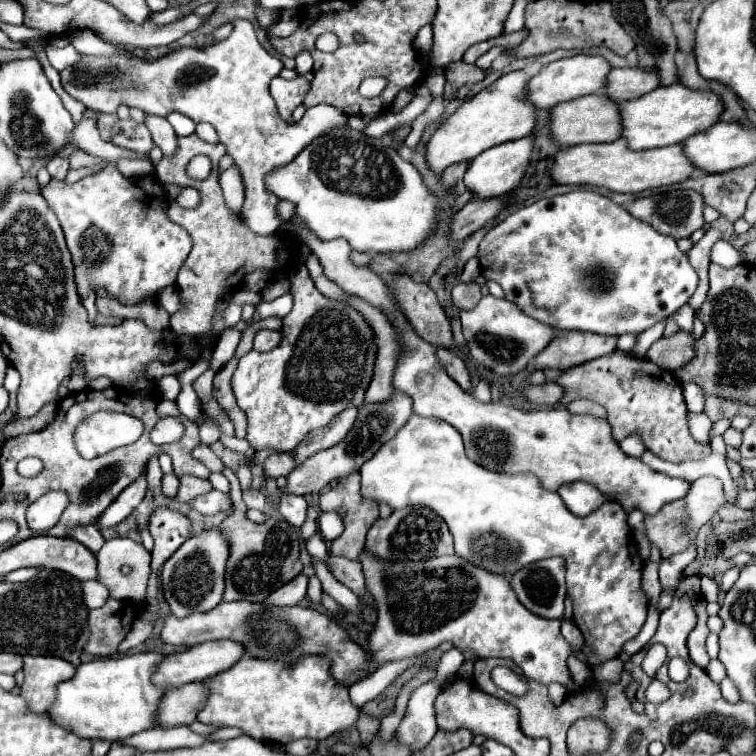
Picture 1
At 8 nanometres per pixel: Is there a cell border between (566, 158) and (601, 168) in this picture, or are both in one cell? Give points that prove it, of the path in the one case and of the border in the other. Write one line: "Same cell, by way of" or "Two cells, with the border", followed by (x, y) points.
Same cell, by way of (583, 164)

